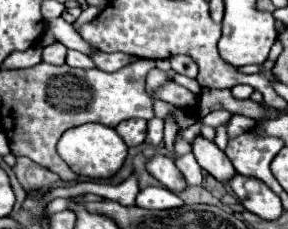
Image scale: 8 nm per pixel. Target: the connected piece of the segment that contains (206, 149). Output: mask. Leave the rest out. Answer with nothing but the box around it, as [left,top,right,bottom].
[192,136,236,182]

